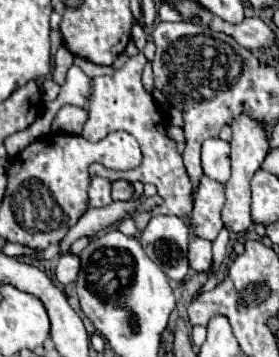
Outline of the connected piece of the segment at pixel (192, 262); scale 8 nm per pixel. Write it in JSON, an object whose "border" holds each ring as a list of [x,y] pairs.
{"border":[[[193,237],[189,241],[189,253],[187,253],[187,257],[189,257],[189,267],[193,267],[195,271],[209,271],[211,269],[211,261],[213,261],[211,241]]]}

